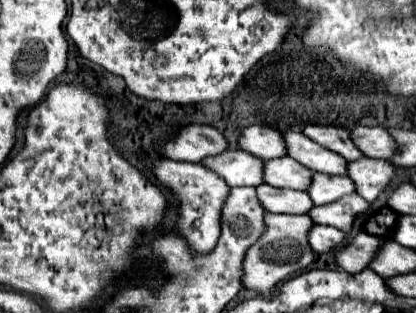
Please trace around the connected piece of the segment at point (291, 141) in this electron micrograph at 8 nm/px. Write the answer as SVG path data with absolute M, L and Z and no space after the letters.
M286 131L282 135L284 135L288 157L298 161L300 165L308 167L310 171L318 171L318 173L344 175L344 169L346 169L346 163L348 163L344 157L338 157L336 153L330 153L328 149L314 145L314 141L310 141L302 133Z

